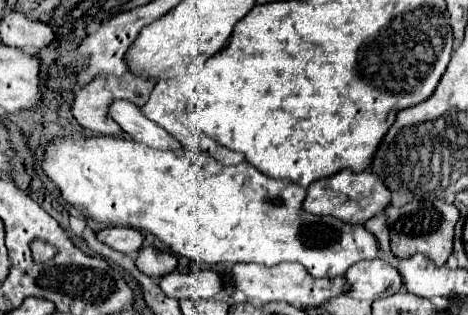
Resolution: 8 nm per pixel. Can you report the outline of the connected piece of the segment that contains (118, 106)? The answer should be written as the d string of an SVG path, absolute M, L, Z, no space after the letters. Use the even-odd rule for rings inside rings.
M125 99L113 101L109 105L109 117L115 119L115 123L125 133L129 133L131 139L137 143L143 143L153 149L179 149L181 147L157 123L151 123L147 117L143 117L139 107L133 105L131 101L125 101Z

